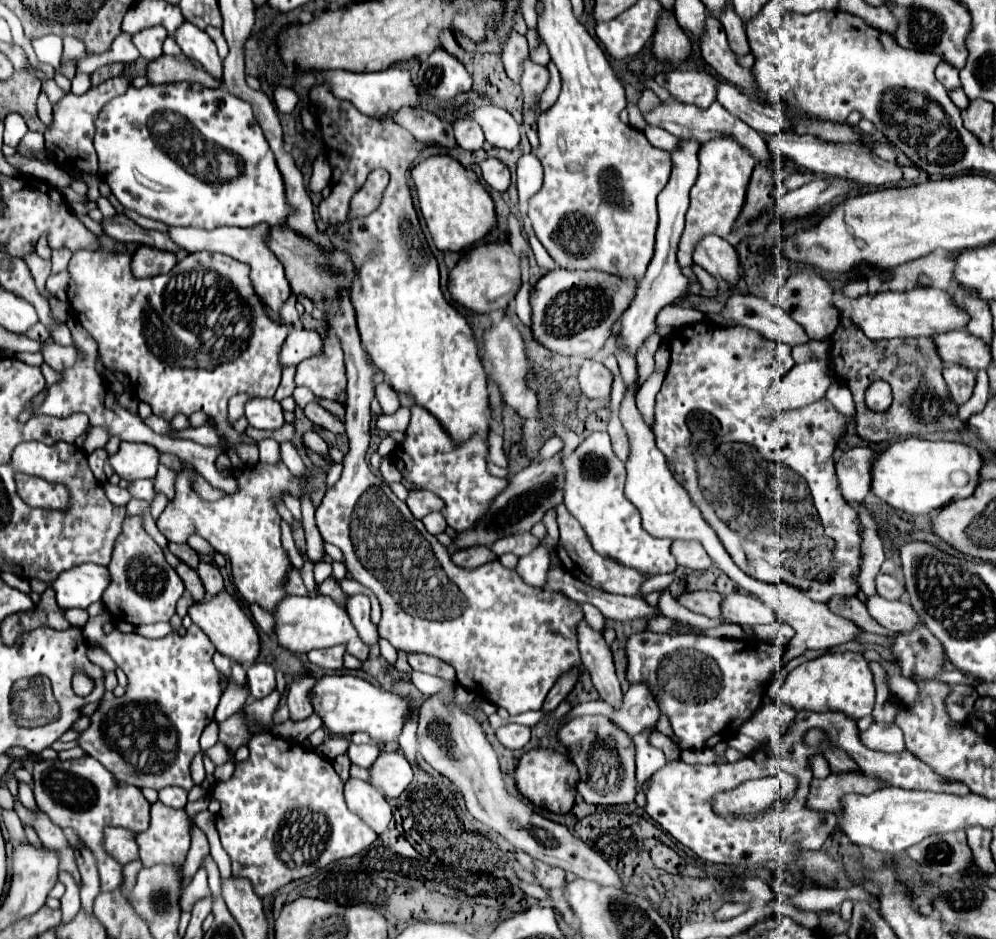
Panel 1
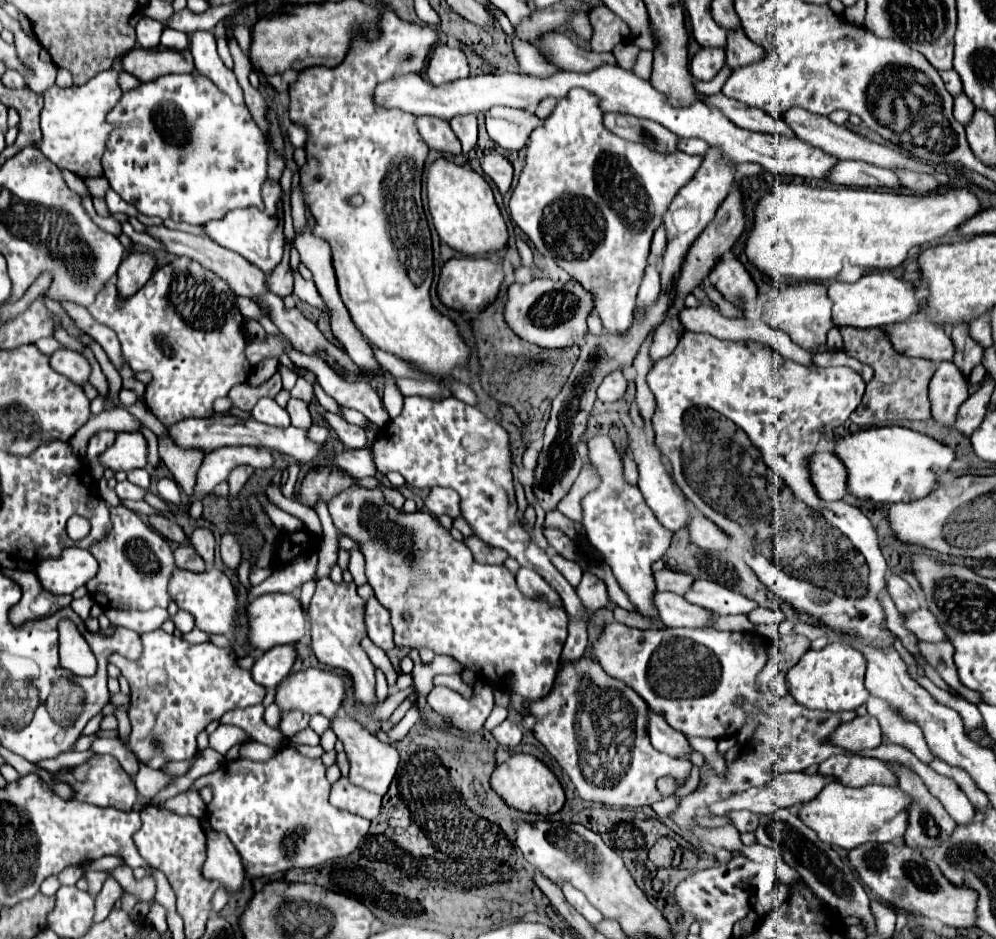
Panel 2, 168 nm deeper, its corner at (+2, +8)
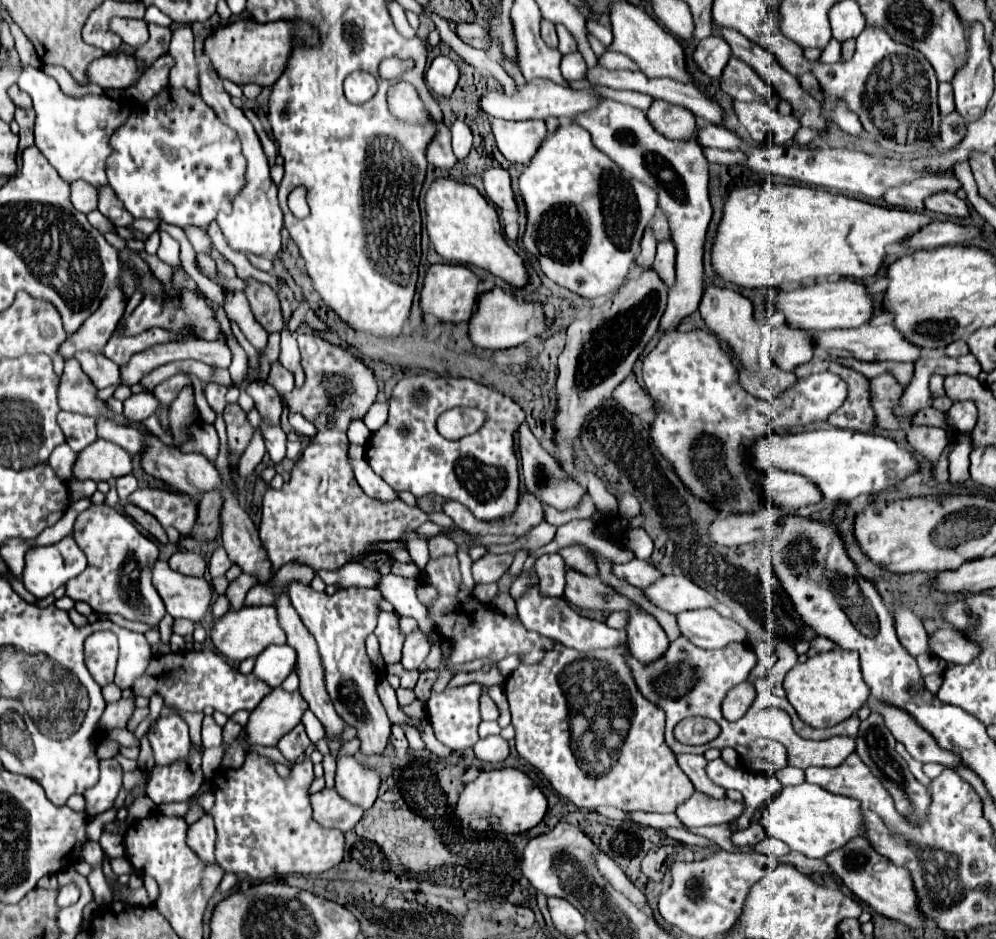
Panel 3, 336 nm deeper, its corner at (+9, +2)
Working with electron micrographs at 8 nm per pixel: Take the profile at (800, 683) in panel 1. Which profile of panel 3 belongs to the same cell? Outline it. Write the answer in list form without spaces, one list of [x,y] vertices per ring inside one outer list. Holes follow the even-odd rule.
[[[830,650],[820,652],[808,658],[802,664],[796,664],[784,680],[784,688],[788,692],[788,702],[794,706],[798,716],[812,728],[830,728],[838,722],[850,718],[862,704],[866,704],[870,696],[870,688],[862,680],[858,652],[850,650]]]

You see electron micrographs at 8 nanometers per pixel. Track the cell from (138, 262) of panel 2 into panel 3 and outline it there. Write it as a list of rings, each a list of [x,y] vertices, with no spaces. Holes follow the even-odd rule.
[[[114,288],[108,292],[108,296],[102,300],[100,308],[82,324],[82,328],[66,338],[66,342],[60,346],[58,354],[68,360],[76,352],[90,350],[90,352],[102,352],[108,338],[114,334],[122,314],[126,308],[126,298],[122,296],[120,288]]]

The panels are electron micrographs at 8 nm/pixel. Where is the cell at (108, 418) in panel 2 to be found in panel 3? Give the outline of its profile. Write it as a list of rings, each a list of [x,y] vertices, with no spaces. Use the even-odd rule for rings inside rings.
[[[68,444],[58,446],[50,456],[50,468],[54,470],[56,476],[60,476],[62,482],[72,478],[72,464],[74,462],[76,462],[76,454],[70,450]]]

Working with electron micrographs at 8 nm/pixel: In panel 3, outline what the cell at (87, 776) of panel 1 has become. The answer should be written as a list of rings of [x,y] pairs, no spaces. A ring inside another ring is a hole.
[[[102,760],[100,762],[100,780],[94,788],[86,790],[86,812],[90,816],[102,814],[114,806],[114,800],[122,786],[122,766],[118,760]]]

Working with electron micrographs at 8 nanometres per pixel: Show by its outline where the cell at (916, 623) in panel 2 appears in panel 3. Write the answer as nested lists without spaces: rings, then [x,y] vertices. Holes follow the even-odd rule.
[[[946,626],[942,630],[936,630],[934,636],[930,636],[930,652],[950,664],[968,664],[980,654],[980,644],[968,640],[956,628]]]

